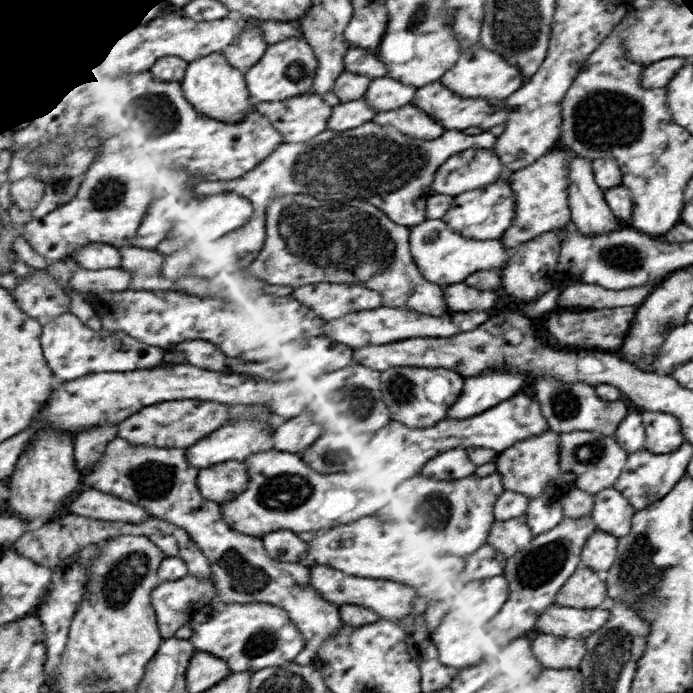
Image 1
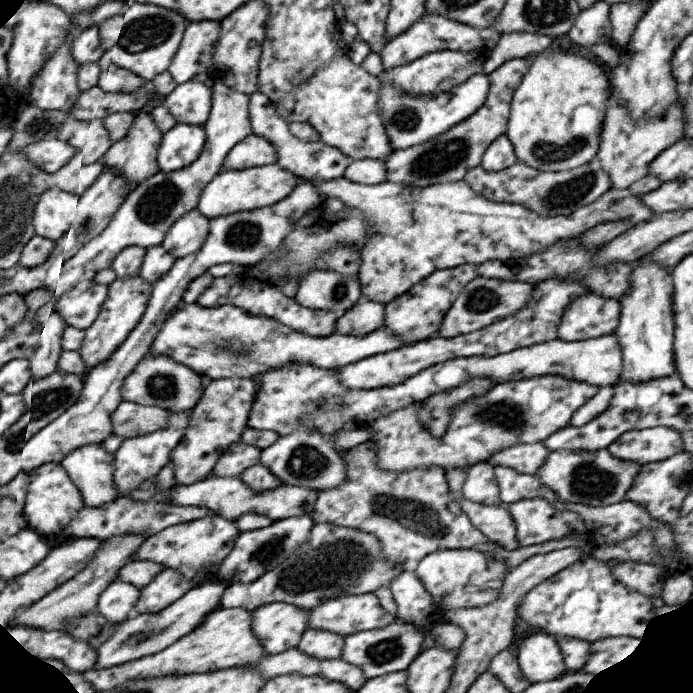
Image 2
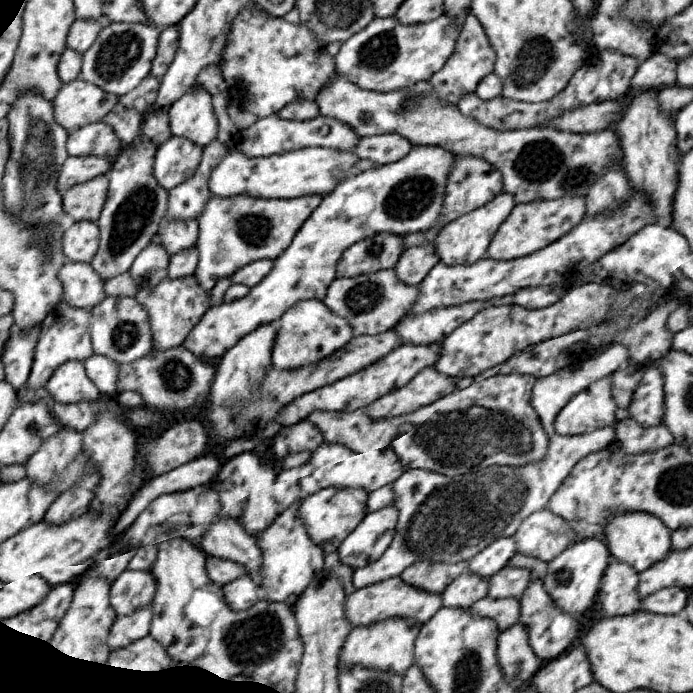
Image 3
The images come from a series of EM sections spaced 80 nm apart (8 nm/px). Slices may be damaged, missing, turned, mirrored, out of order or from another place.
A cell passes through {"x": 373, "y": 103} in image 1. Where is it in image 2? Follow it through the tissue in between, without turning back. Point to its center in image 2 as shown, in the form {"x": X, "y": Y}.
{"x": 321, "y": 644}

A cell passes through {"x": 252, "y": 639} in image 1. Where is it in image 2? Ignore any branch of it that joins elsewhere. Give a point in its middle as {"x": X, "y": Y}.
{"x": 407, "y": 119}

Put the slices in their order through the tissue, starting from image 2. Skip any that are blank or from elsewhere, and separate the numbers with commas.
2, 3, 1

